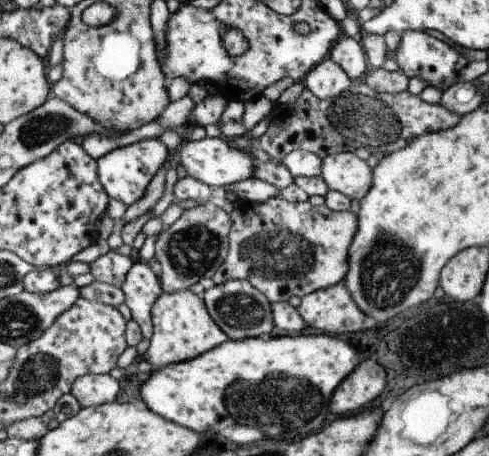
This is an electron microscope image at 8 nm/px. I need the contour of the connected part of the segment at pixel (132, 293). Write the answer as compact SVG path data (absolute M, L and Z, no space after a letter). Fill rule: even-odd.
M146 261L136 262L121 288L127 295L125 302L131 309L133 318L142 328L143 337L151 340L155 331L151 311L165 292L157 268Z

